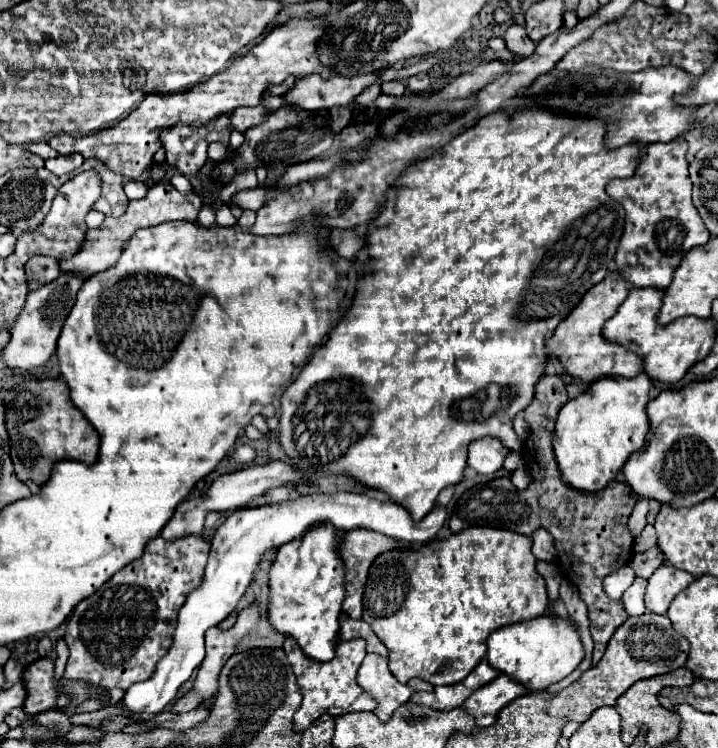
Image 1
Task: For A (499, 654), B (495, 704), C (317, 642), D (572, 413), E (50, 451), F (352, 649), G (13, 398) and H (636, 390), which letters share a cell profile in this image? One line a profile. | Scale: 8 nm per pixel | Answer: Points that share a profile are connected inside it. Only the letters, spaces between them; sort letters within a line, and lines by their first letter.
A
B
C
D H
E G
F

